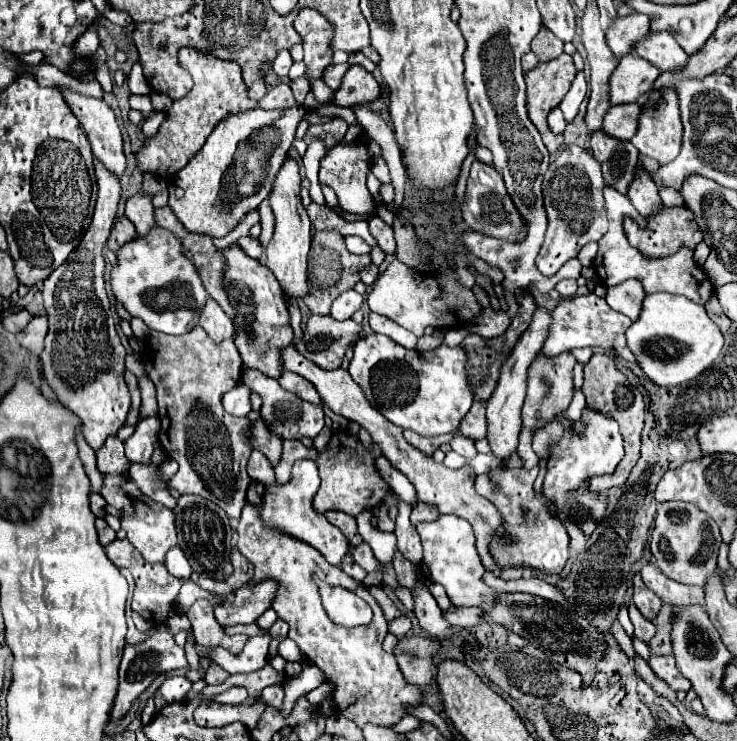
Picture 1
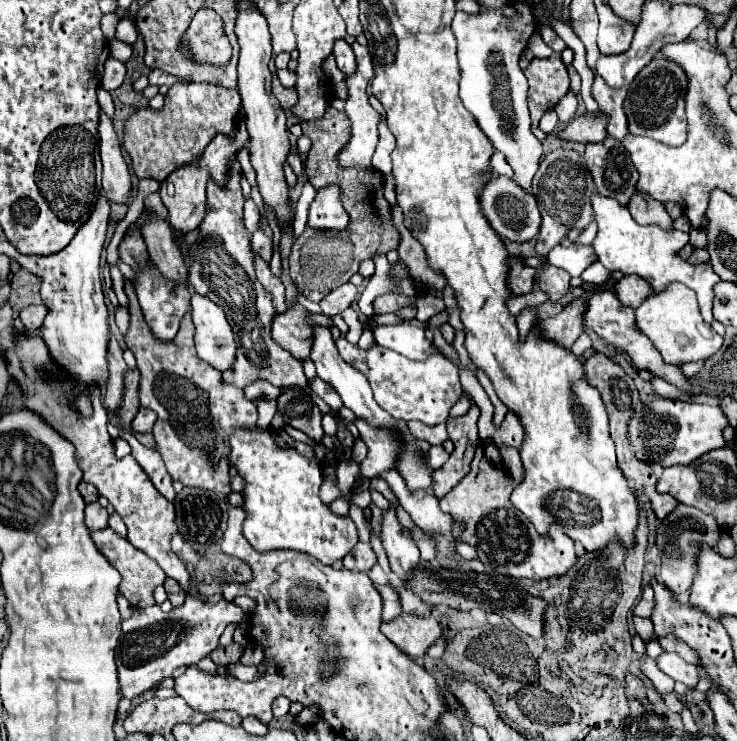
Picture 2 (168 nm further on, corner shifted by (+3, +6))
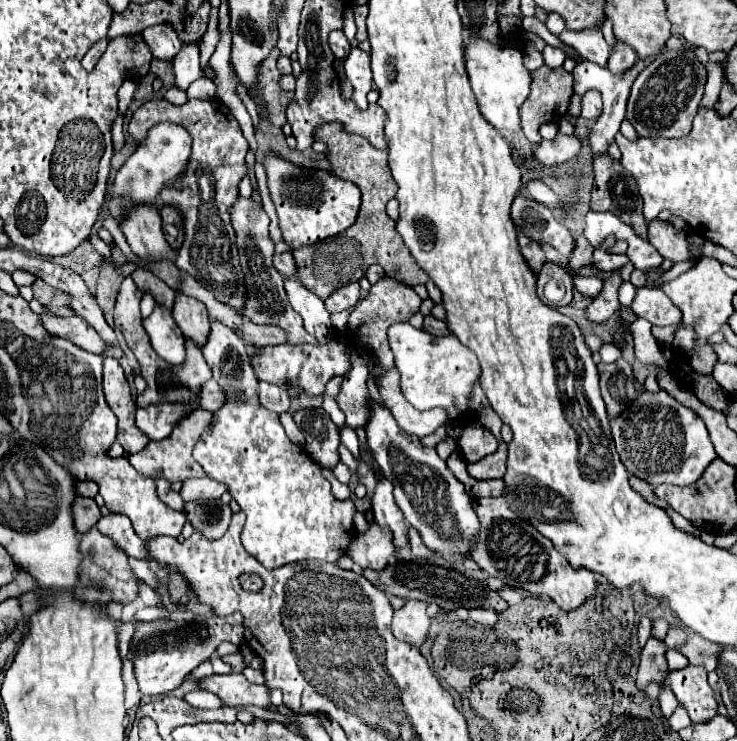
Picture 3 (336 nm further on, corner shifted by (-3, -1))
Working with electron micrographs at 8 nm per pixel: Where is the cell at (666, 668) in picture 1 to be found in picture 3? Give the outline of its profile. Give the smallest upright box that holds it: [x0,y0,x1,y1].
[666,666,718,722]

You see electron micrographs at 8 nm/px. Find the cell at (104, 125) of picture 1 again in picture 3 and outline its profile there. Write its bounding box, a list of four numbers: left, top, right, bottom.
[120,206,176,260]

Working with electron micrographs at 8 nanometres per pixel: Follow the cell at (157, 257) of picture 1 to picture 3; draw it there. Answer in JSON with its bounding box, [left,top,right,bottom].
[144,304,184,366]

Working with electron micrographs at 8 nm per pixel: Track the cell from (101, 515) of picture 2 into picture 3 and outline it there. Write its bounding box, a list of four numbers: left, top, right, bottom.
[72,496,102,534]

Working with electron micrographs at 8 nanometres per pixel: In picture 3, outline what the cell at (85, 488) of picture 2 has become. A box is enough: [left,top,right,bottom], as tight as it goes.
[76,482,98,498]

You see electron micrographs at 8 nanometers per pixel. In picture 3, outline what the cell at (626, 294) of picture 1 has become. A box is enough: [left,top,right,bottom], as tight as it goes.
[632,288,682,326]

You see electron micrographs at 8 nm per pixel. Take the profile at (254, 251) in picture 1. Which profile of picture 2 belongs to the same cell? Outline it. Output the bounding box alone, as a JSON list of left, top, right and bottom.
[252,231,274,263]

